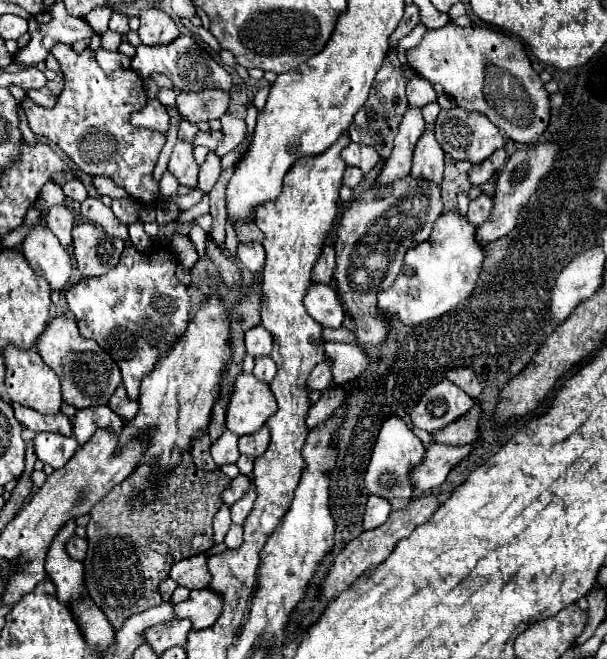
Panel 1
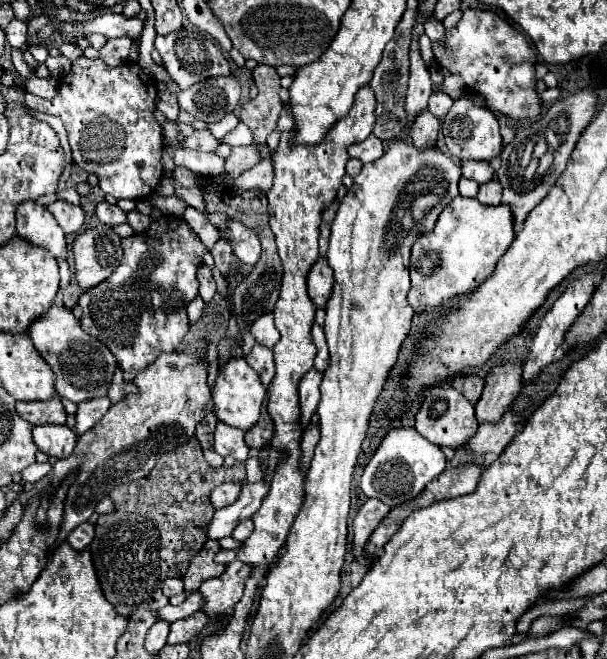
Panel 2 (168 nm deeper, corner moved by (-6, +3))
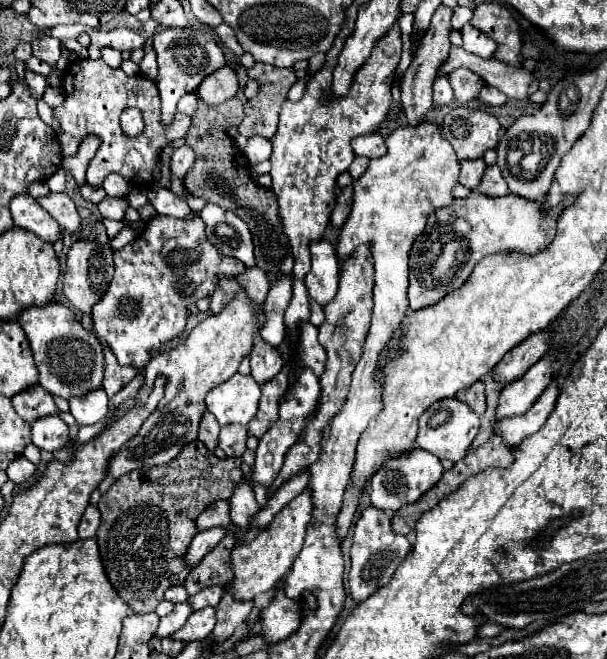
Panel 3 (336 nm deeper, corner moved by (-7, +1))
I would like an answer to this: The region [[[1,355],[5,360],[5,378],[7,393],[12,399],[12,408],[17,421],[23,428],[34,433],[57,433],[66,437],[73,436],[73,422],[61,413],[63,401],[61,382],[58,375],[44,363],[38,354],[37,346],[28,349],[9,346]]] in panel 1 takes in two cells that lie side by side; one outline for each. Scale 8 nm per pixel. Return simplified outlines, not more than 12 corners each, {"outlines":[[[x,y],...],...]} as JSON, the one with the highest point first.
{"outlines":[[[9,346],[5,360],[12,402],[44,415],[61,412],[58,375],[37,346]],[[12,402],[14,416],[34,433],[73,436],[64,413],[40,414]]]}

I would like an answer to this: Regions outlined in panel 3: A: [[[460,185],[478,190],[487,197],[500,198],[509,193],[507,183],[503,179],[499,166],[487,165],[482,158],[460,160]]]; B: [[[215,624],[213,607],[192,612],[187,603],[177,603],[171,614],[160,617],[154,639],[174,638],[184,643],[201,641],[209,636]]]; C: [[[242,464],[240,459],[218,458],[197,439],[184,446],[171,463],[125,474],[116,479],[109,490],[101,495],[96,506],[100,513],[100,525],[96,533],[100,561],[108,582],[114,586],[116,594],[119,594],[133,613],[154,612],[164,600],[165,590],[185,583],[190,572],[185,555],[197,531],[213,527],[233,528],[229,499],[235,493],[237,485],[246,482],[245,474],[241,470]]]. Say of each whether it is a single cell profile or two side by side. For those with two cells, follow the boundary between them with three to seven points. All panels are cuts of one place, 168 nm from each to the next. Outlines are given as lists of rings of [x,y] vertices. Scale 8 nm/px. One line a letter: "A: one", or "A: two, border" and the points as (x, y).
A: two, border (487, 165), (481, 177), (476, 188)
B: two, border (192, 612), (182, 626), (169, 637)
C: two, border (228, 499), (215, 499), (196, 517), (196, 528), (198, 530)

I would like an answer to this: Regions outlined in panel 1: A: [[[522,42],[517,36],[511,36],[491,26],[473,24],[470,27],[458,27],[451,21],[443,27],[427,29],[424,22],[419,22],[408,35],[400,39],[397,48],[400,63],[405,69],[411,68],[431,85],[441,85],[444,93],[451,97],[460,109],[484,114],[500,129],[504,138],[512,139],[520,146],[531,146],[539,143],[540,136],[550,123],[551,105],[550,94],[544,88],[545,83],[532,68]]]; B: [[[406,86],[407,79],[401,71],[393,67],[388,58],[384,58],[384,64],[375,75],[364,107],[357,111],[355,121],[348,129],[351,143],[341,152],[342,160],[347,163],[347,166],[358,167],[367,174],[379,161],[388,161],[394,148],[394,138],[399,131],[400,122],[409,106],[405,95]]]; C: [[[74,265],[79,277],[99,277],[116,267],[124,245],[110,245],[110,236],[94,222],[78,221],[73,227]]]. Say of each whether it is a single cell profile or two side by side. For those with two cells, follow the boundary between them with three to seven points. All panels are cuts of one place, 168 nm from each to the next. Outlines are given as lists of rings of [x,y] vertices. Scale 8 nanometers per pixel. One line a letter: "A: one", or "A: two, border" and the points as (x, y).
A: two, border (427, 29), (419, 43), (404, 53), (404, 59), (409, 67)
B: two, border (351, 142), (357, 141), (371, 146), (381, 159)
C: one

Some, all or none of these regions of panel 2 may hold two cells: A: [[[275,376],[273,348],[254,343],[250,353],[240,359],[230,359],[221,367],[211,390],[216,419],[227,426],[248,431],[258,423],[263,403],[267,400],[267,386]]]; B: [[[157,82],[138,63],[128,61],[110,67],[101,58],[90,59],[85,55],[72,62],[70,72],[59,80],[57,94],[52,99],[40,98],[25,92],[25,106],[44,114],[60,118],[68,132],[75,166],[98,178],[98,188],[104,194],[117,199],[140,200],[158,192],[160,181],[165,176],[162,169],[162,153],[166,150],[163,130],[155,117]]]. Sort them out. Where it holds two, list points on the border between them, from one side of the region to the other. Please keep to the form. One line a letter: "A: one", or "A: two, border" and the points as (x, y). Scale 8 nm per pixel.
A: two, border (244, 356), (245, 361), (257, 373), (259, 379), (266, 387)
B: one

